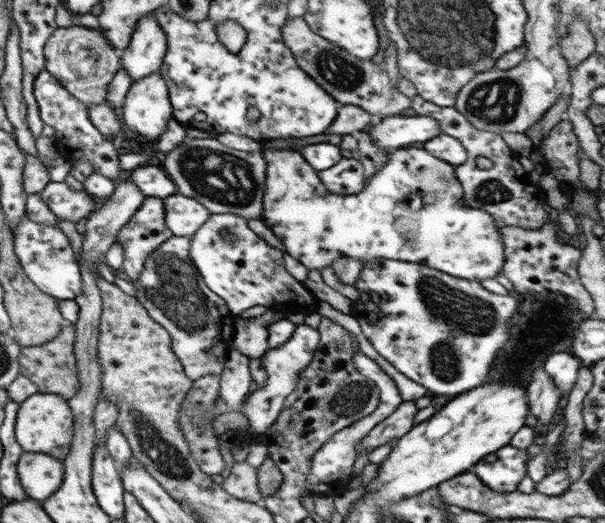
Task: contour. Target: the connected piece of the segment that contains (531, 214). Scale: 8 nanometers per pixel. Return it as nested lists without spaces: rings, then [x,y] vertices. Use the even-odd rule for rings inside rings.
[[[418,94],[411,99],[411,107],[416,111],[416,114],[431,116],[437,120],[441,133],[457,138],[467,150],[466,162],[455,167],[455,171],[463,186],[464,201],[470,208],[478,208],[478,210],[488,212],[494,218],[494,224],[500,229],[506,226],[540,229],[548,223],[551,210],[547,207],[547,199],[542,190],[532,184],[532,180],[529,178],[530,173],[524,170],[524,166],[518,159],[519,155],[506,144],[499,134],[480,130],[470,124],[470,121],[453,106],[436,106]],[[480,156],[492,160],[493,167],[480,169],[476,165],[476,158],[480,158]]]

